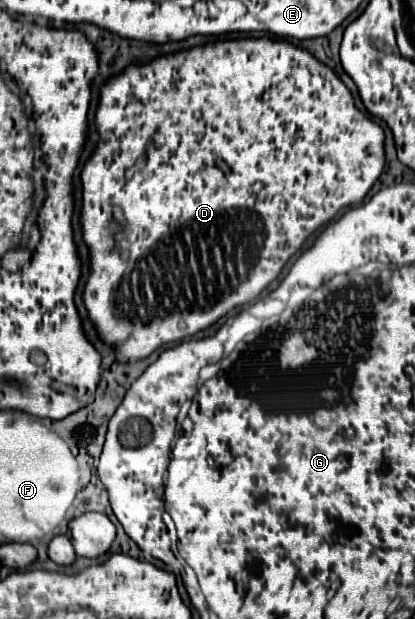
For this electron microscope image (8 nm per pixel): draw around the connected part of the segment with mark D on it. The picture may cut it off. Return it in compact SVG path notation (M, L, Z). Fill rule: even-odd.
M222 41L192 47L176 55L158 57L144 67L128 67L122 75L110 79L102 87L100 105L96 111L96 127L100 143L96 153L82 169L82 231L84 241L92 253L92 271L86 283L84 303L100 338L116 347L118 361L144 359L164 343L176 343L192 337L216 323L236 305L244 305L256 299L280 275L286 261L314 231L334 219L340 209L360 203L366 197L384 169L382 127L354 107L352 93L330 67L316 61L308 51L296 49L286 41ZM128 293L134 293L134 301L128 301Z

